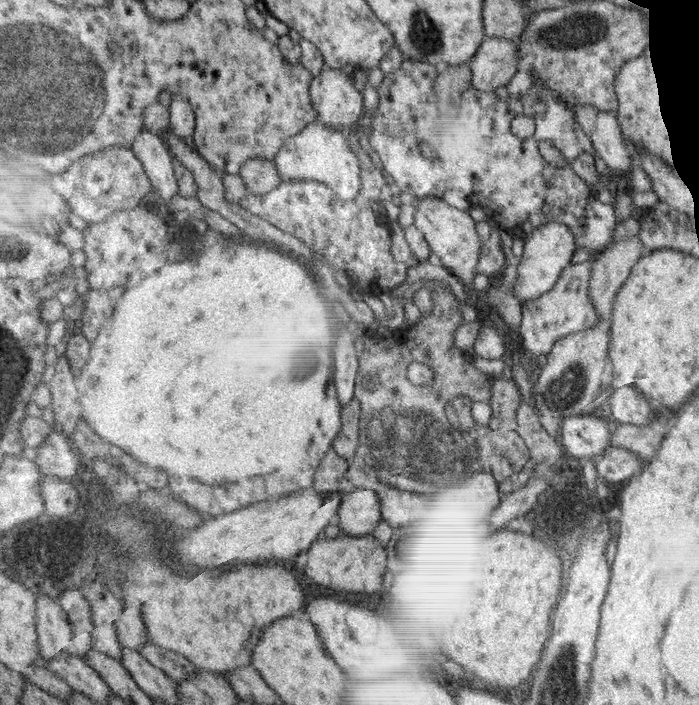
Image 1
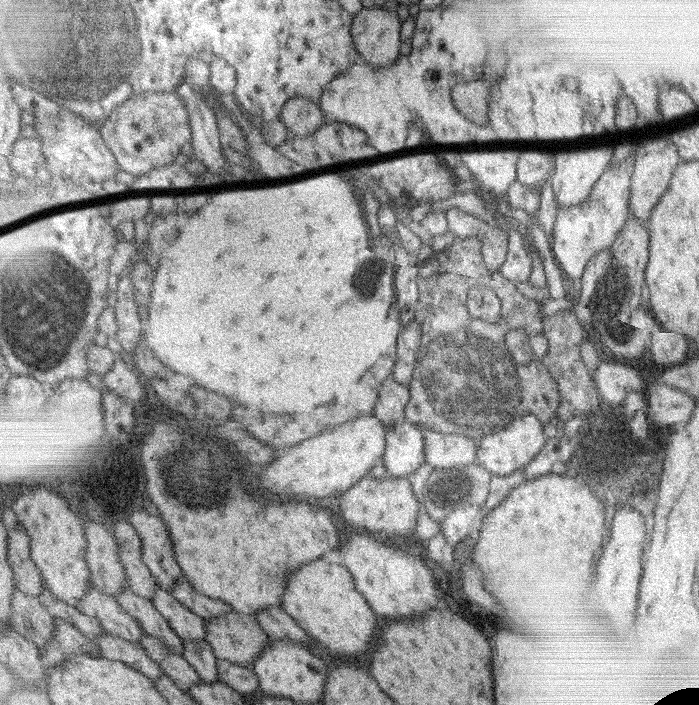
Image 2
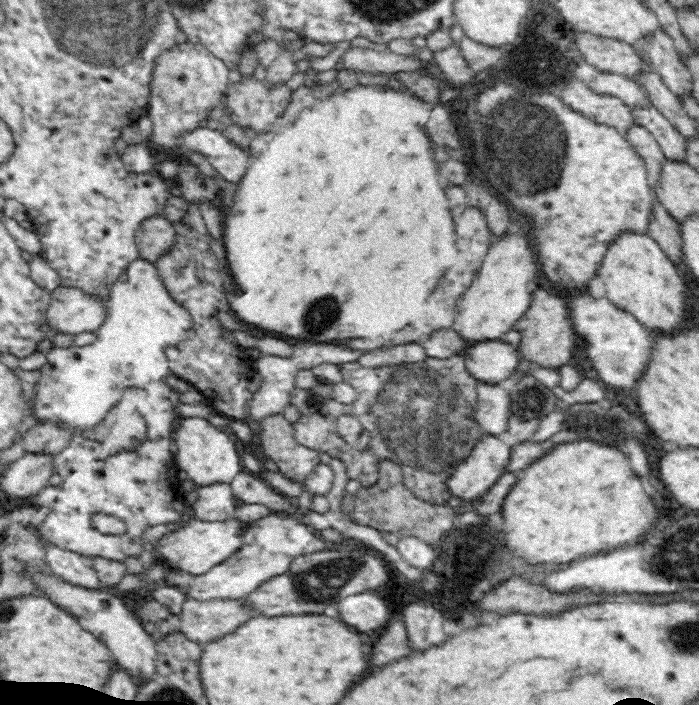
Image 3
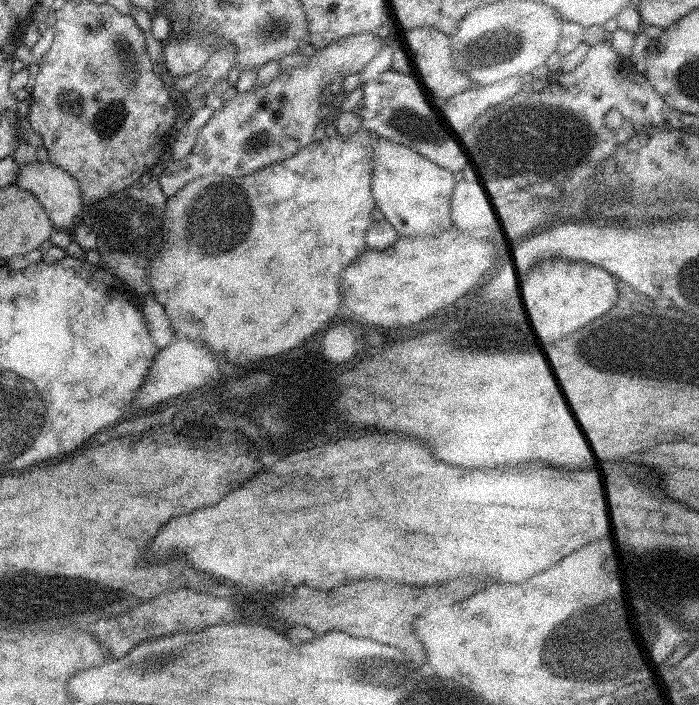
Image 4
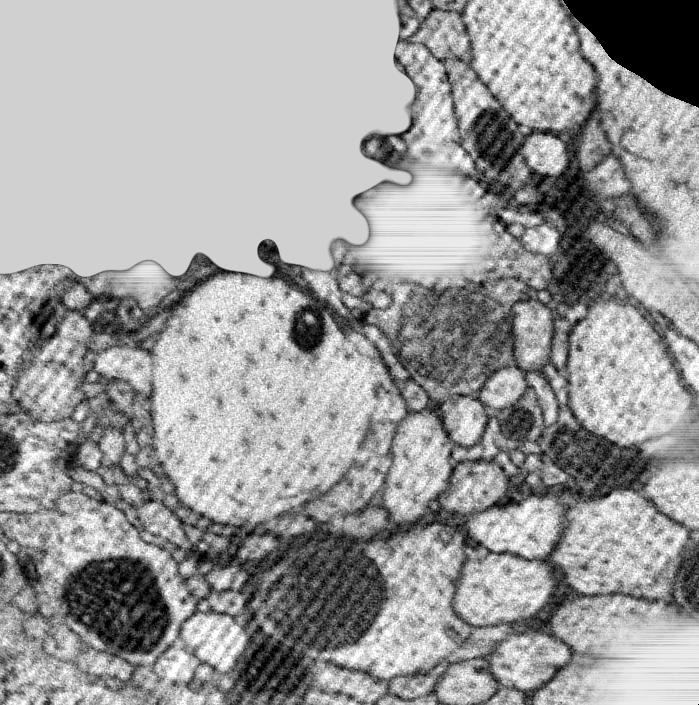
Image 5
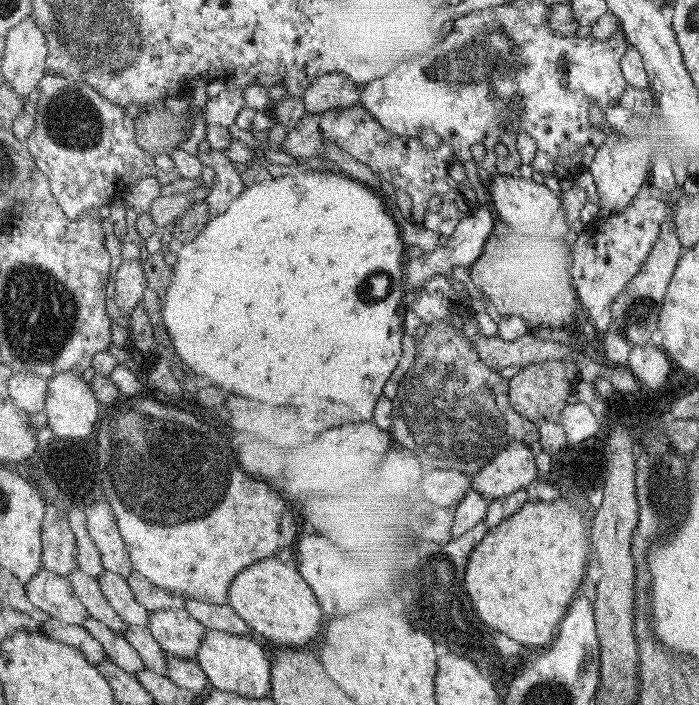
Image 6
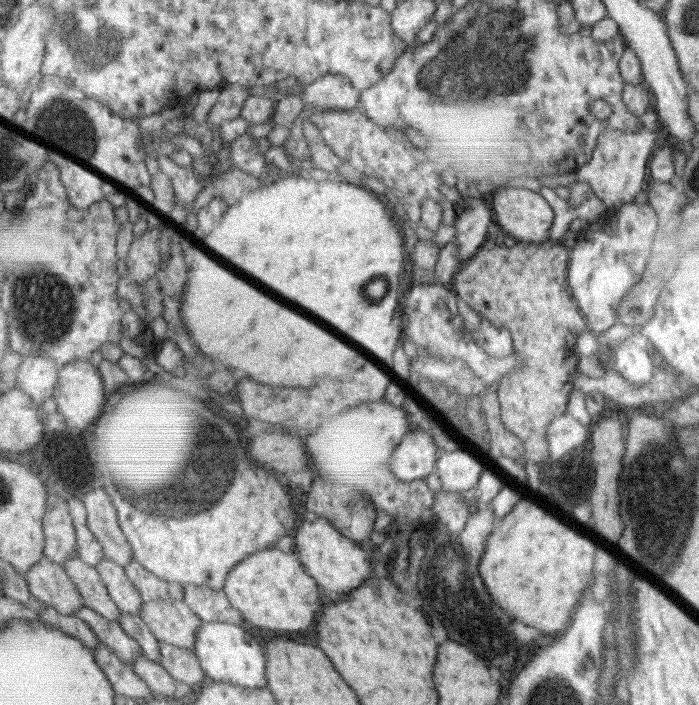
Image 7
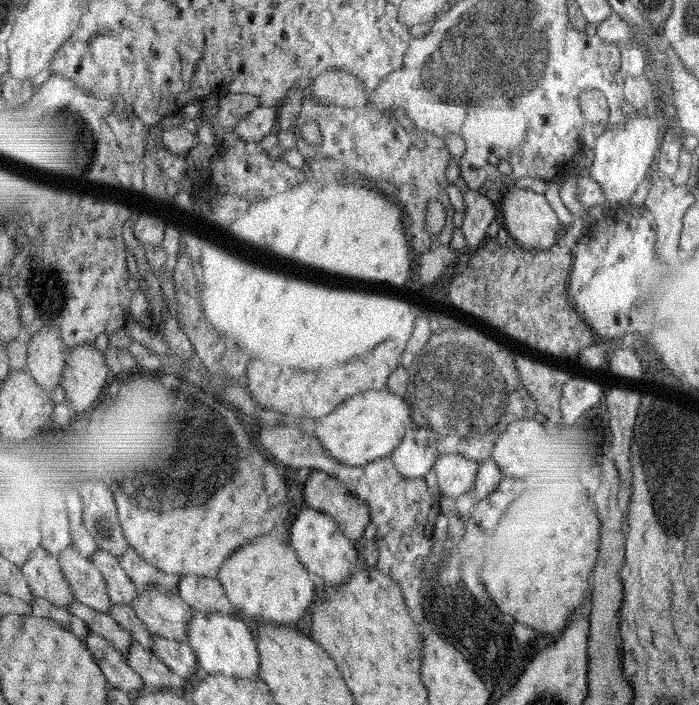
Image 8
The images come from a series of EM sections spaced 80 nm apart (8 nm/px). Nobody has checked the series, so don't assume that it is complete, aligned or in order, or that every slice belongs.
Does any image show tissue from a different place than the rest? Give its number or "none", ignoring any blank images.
4

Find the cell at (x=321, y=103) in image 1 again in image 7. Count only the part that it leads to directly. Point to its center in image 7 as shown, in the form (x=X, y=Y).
(x=417, y=12)

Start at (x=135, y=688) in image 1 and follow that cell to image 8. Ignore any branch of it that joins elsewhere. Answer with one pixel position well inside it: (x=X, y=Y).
(x=89, y=587)

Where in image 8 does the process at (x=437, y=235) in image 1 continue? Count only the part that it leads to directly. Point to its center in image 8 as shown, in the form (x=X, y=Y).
(x=531, y=219)

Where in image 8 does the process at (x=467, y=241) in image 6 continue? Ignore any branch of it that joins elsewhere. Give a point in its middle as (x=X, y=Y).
(x=480, y=211)

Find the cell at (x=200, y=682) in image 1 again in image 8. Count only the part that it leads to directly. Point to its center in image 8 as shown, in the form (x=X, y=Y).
(x=166, y=613)

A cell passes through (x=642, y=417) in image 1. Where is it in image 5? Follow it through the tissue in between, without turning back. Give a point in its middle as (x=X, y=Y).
(x=547, y=154)

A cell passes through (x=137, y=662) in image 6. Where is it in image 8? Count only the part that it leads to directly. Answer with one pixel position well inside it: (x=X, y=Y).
(x=103, y=624)

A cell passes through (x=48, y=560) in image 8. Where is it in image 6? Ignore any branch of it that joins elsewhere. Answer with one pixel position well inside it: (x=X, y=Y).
(x=53, y=592)

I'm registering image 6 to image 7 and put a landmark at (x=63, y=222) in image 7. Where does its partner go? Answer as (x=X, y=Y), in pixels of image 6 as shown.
(x=57, y=231)

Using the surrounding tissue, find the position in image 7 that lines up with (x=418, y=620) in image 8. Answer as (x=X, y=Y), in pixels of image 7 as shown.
(x=422, y=617)

